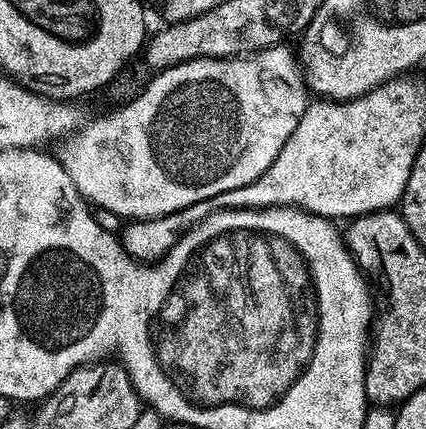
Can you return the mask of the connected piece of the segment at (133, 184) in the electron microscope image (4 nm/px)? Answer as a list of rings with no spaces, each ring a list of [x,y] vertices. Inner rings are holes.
[[[288,45],[269,46],[266,50],[258,50],[244,56],[231,58],[193,58],[190,62],[181,62],[178,66],[168,66],[167,69],[154,73],[153,79],[142,88],[126,106],[97,118],[94,122],[78,125],[72,132],[60,139],[61,147],[55,150],[55,157],[61,167],[67,172],[71,184],[81,193],[86,203],[107,208],[107,212],[115,212],[123,220],[140,220],[142,218],[162,218],[176,210],[187,208],[191,204],[199,204],[199,200],[207,200],[219,196],[223,192],[231,192],[231,188],[243,188],[251,184],[251,180],[259,180],[267,168],[279,156],[279,148],[287,144],[287,136],[295,132],[295,124],[303,116],[307,105],[307,87],[302,63],[298,55],[288,50]]]

